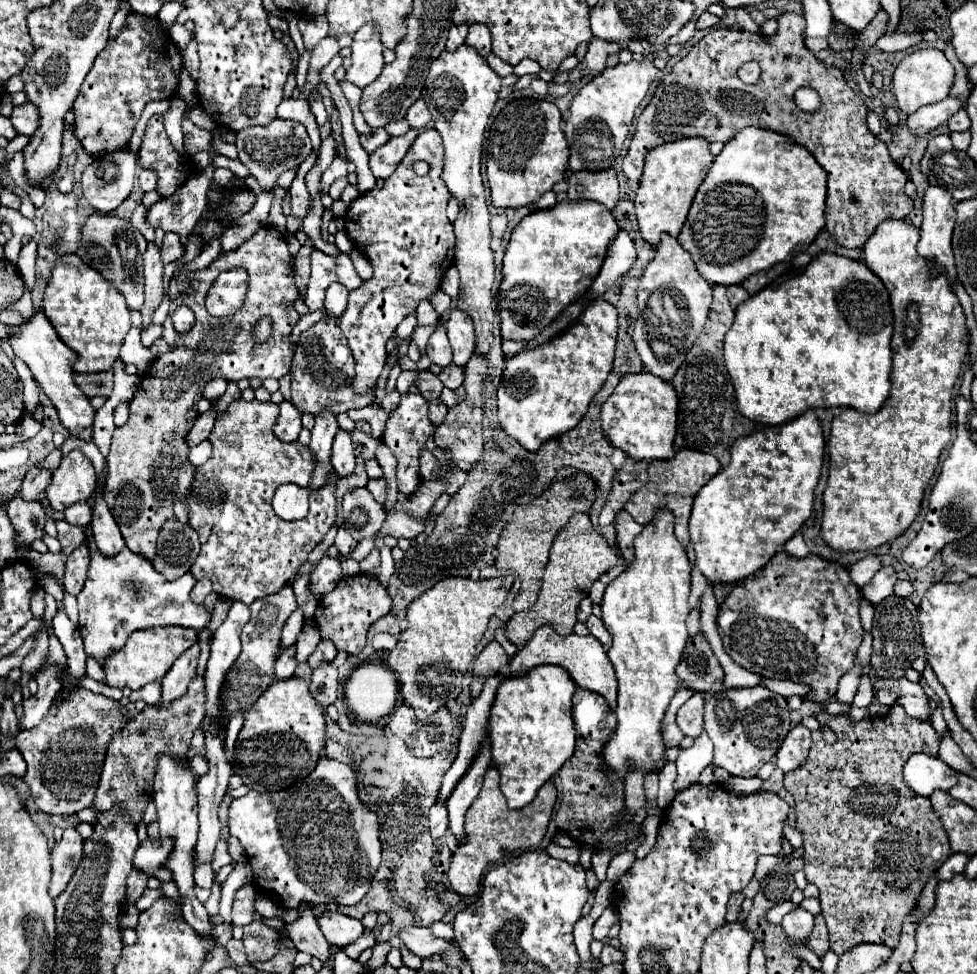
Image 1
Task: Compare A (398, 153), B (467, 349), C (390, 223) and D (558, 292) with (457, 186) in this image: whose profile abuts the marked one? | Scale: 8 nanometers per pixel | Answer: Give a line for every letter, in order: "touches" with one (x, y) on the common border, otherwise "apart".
A: apart
B: touches (472, 323)
C: touches (442, 162)
D: touches (493, 298)

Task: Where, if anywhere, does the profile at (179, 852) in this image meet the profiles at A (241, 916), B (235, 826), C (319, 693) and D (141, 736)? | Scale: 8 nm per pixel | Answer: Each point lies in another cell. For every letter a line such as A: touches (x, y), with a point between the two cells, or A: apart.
A: apart
B: apart
C: apart
D: touches (156, 769)

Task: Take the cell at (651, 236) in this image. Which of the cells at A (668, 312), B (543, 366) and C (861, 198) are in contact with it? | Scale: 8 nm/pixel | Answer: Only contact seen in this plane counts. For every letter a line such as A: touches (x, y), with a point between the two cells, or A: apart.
A: touches (667, 234)
B: apart
C: touches (670, 141)

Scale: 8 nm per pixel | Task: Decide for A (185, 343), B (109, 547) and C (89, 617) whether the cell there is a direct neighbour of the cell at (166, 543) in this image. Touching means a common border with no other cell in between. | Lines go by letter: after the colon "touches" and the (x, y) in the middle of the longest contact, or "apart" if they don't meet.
A: touches (160, 530)
B: apart
C: touches (163, 575)

